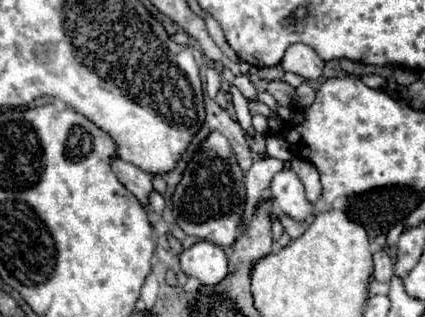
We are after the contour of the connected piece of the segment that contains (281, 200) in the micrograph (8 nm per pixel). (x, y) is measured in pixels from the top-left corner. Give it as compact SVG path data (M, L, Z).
M283 168L273 176L271 192L275 206L279 206L287 216L295 220L305 220L307 216L315 214L315 206L307 202L303 184L291 168Z

